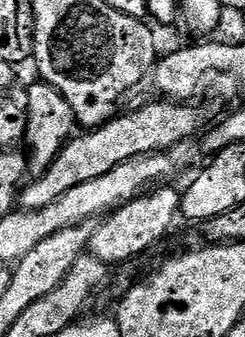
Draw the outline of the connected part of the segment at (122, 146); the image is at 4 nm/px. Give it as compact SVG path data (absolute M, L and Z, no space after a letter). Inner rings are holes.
M175 101L156 102L160 103L148 103L145 107L138 108L137 111L128 111L125 115L123 113L117 114L100 127L85 130L83 133L80 133L84 135L77 134L69 139L51 165L39 177L33 178L31 180L32 184L29 182L19 192L18 199L22 204L23 210L37 211L42 209L46 205L58 201L58 197L62 197L62 193L70 193L70 189L74 189L74 185L83 185L86 181L94 181L94 177L103 177L106 173L110 173L110 169L118 169L118 165L122 165L122 161L130 161L143 155L163 153L172 150L173 147L187 144L187 139L194 138L203 129L204 111L200 108L200 105L177 103Z

